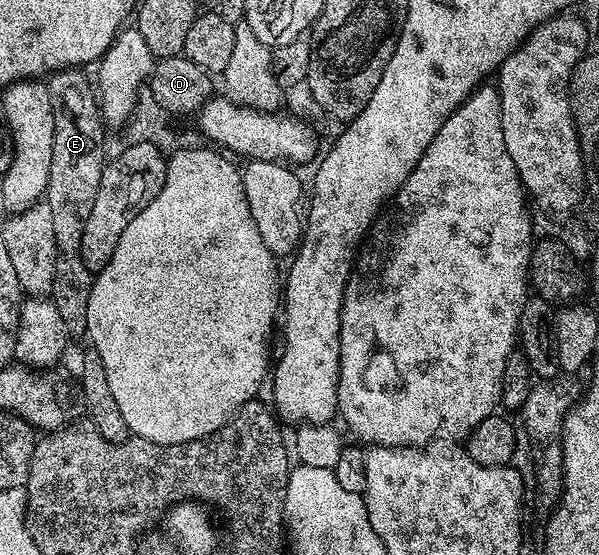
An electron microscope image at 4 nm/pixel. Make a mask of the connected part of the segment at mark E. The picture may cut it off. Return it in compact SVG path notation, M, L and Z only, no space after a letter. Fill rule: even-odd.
M63 68L52 72L45 83L53 102L53 162L49 166L49 182L45 203L53 214L53 238L57 242L57 262L53 274L50 300L61 310L68 333L83 336L87 330L87 307L93 273L81 258L81 234L85 221L93 210L97 186L105 163L103 156L103 128L105 121L99 110L99 97L94 83L87 81L86 71Z

